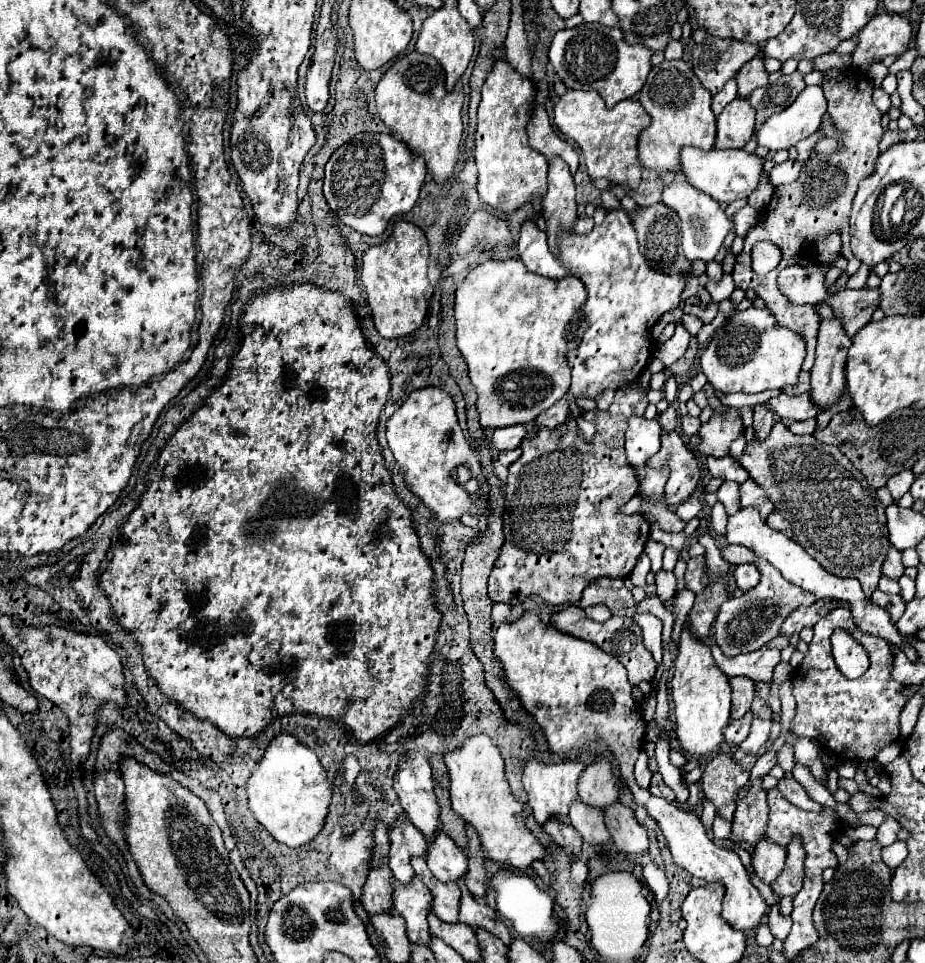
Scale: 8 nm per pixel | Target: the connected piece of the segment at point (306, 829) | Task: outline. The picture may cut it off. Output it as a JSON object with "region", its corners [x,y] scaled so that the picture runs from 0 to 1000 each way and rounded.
{"region":[[[306,761],[286,778],[284,788],[278,792],[267,813],[267,826],[269,840],[295,871],[312,880],[328,880],[338,873],[351,857],[360,826],[360,809],[332,774]]]}

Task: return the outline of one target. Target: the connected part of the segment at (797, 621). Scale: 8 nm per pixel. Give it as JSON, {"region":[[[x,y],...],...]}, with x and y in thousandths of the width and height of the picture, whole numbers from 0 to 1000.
{"region":[[[884,622],[875,628],[875,630],[864,630],[859,632],[851,645],[846,647],[844,651],[844,659],[857,659],[857,657],[864,657],[868,651],[879,651],[890,639],[894,639],[898,632],[903,630],[916,630],[918,626],[914,624],[905,624],[903,622]]]}

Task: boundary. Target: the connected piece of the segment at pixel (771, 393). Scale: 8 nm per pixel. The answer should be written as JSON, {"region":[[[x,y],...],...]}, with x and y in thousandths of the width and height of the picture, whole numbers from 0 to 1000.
{"region":[[[775,405],[772,406],[773,411],[784,422],[790,422],[798,425],[804,422],[816,423],[819,420],[828,418],[832,413],[838,412],[846,408],[845,405],[829,405],[819,409],[806,409],[806,408],[791,408],[782,409]]]}

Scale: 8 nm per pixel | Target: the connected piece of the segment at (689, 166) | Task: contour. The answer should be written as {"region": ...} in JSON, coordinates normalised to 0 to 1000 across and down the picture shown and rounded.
{"region":[[[738,153],[736,157],[736,175],[745,192],[751,196],[769,202],[777,211],[792,211],[795,207],[805,207],[810,205],[823,186],[825,180],[825,169],[827,165],[808,159],[805,155],[790,155],[790,157],[756,157],[751,153]]]}

